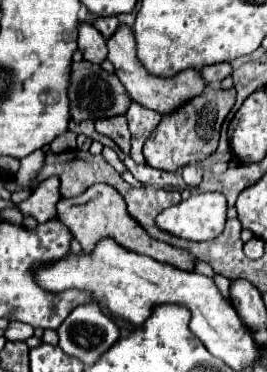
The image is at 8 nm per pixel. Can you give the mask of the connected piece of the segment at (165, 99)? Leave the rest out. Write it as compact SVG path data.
M121 26L119 32L115 32L115 36L111 36L111 40L107 40L107 48L109 48L109 62L115 66L115 74L119 76L121 84L127 88L131 98L137 104L141 104L143 108L155 110L161 116L175 112L177 108L185 106L195 96L201 96L205 90L205 80L203 80L201 72L193 70L193 68L179 72L179 76L173 76L171 80L159 78L159 76L147 72L145 66L139 64L139 58L135 52L135 36L133 36L131 28L127 28L127 26Z

